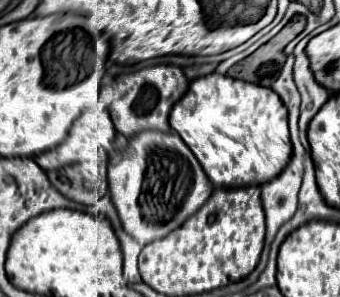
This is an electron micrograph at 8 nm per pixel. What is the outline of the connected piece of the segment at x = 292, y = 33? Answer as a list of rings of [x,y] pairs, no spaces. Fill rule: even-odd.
[[[293,16],[279,34],[275,34],[267,44],[259,46],[251,56],[243,58],[235,66],[229,68],[227,76],[239,78],[245,82],[253,82],[259,86],[271,86],[283,64],[285,64],[285,54],[283,48],[305,28],[305,16]]]

